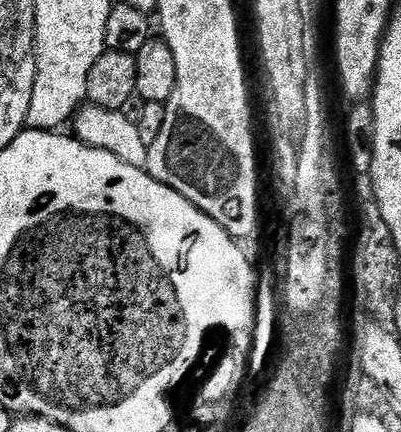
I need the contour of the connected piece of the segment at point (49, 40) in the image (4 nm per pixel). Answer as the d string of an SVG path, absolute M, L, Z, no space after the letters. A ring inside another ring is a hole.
M107 19L101 21L35 21L37 28L37 70L35 71L35 91L31 95L31 107L27 111L27 125L31 129L60 130L74 120L75 114L87 101L87 75L91 67L107 52L105 36Z

